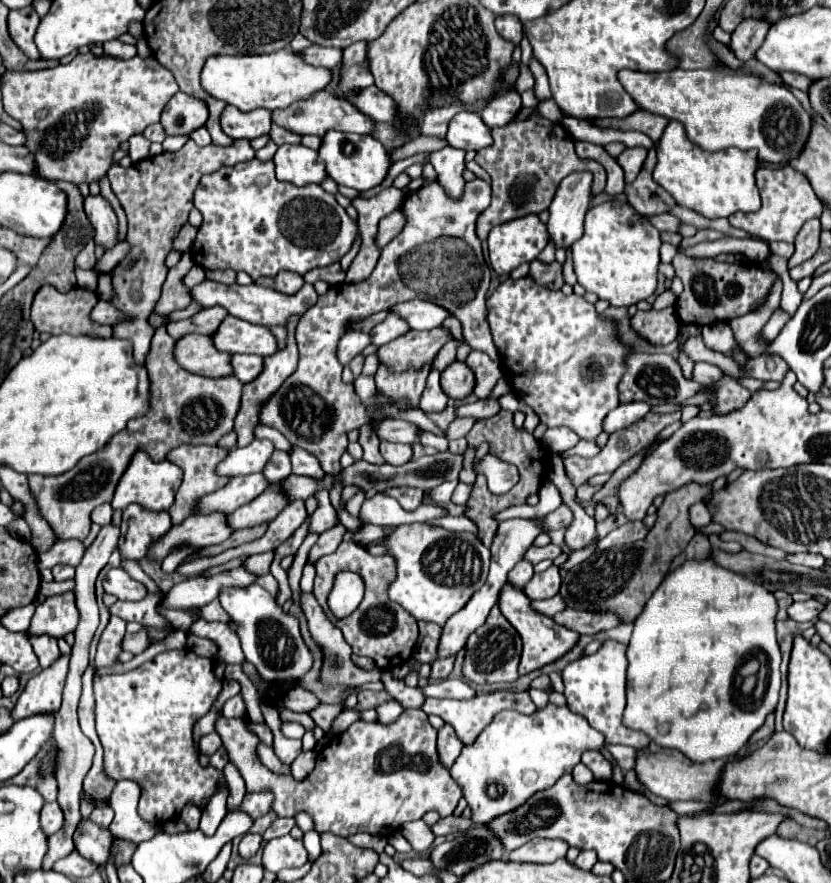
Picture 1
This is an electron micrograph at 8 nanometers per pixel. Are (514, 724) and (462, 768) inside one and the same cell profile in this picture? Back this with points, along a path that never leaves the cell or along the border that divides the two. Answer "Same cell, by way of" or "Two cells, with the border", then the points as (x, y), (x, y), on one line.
Same cell, by way of (516, 726), (489, 761)

